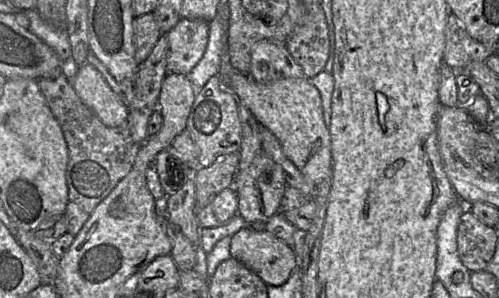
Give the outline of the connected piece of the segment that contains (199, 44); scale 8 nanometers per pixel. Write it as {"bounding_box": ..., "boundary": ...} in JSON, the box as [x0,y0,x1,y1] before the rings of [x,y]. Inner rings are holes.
{"bounding_box":[166,17,209,75],"boundary":[[[180,17],[167,36],[166,73],[189,75],[205,52],[209,37],[209,22]]]}

